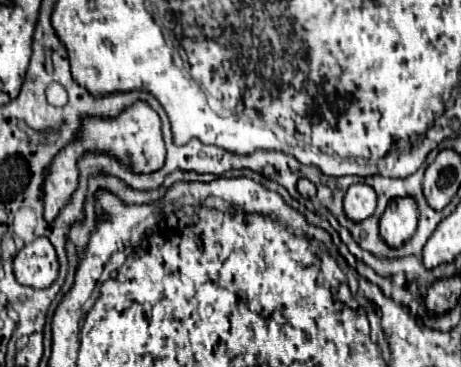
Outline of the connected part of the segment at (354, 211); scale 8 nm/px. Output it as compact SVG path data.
M354 183L348 187L344 197L344 211L352 221L362 221L370 217L376 209L376 191L370 185Z

